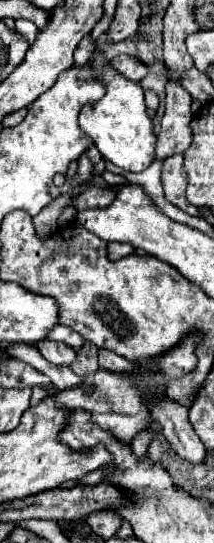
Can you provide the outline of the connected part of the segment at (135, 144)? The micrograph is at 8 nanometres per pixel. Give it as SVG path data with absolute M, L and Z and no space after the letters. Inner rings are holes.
M99 53L93 55L93 67L99 71L101 81L107 87L107 93L97 105L89 105L89 107L81 109L79 125L85 133L91 135L91 139L95 141L95 147L101 151L101 155L107 161L111 161L113 165L117 165L125 171L141 173L153 163L155 141L157 141L153 123L147 115L143 89L139 83L117 75L109 67L109 63L103 59L103 55L99 55Z

